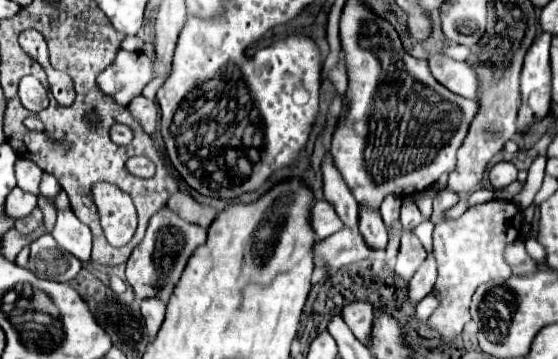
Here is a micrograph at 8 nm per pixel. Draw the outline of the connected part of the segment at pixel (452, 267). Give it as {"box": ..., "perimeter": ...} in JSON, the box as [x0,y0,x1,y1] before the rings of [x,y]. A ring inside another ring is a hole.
{"box":[427,199,519,343],"perimeter":[[[493,199],[487,205],[473,205],[457,219],[445,219],[435,227],[433,253],[437,261],[437,283],[433,295],[439,299],[437,309],[429,317],[427,325],[435,331],[443,343],[453,343],[461,335],[465,321],[471,319],[469,305],[475,289],[491,279],[511,277],[511,265],[505,261],[505,249],[519,239],[519,217],[513,201]]]}

